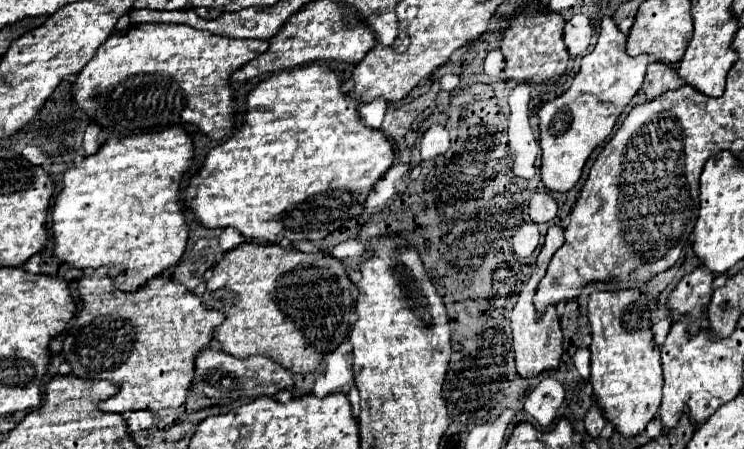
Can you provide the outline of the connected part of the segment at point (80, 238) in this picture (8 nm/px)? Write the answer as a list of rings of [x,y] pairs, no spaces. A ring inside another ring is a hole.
[[[184,129],[106,139],[98,153],[64,173],[62,187],[52,205],[54,257],[76,269],[108,267],[108,275],[116,277],[116,289],[120,291],[136,291],[148,279],[176,265],[188,239],[180,205],[180,177],[190,167],[190,161],[192,141]]]

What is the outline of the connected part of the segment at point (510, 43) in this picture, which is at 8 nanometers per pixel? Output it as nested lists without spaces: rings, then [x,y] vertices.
[[[530,3],[522,13],[514,15],[510,19],[508,29],[502,35],[502,55],[506,59],[504,75],[506,79],[516,79],[518,83],[546,83],[556,81],[568,67],[568,49],[562,39],[564,29],[564,17],[556,11],[542,9],[540,3]]]

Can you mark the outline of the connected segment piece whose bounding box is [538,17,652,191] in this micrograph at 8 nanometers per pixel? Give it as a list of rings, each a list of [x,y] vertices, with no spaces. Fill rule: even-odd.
[[[604,17],[600,23],[598,43],[592,53],[582,57],[582,67],[572,79],[570,89],[546,101],[538,111],[540,117],[540,145],[542,145],[542,183],[552,191],[570,191],[582,175],[584,163],[590,153],[612,133],[612,127],[636,91],[642,87],[646,67],[652,61],[650,55],[630,57],[626,53],[628,35],[618,29],[612,17]],[[568,111],[572,115],[570,127],[556,135],[554,123],[556,115]]]

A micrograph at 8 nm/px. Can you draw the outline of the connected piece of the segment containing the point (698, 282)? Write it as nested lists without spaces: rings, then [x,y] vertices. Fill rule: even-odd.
[[[702,265],[696,267],[692,273],[684,275],[678,287],[670,293],[668,307],[676,311],[676,317],[690,315],[692,321],[698,321],[712,299],[712,281],[714,281],[712,271],[706,271],[706,267]]]

